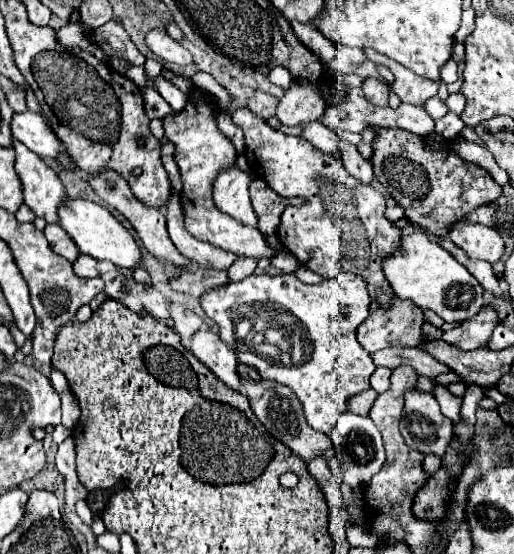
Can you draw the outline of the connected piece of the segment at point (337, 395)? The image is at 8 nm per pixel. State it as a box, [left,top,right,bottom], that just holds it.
[201,272,375,436]

